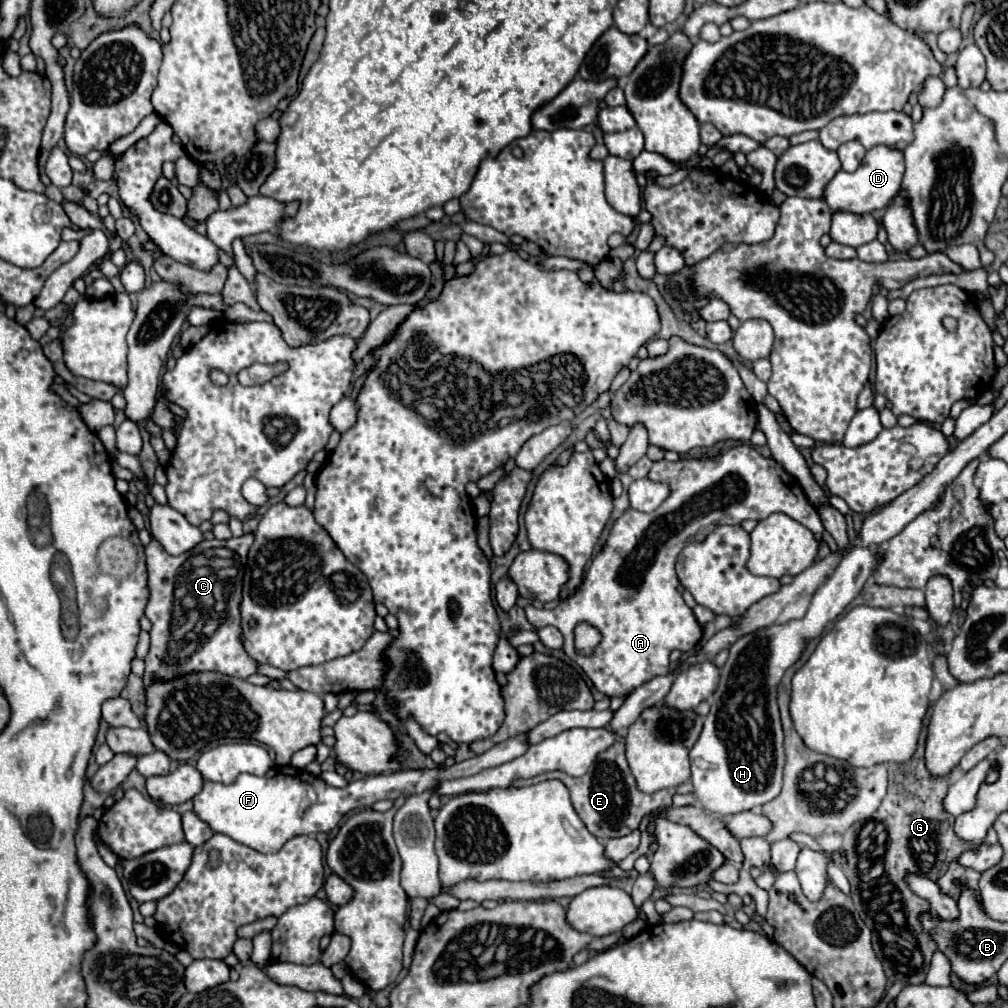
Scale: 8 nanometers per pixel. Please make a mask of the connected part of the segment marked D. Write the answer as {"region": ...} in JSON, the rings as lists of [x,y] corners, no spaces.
{"region":[[[874,146],[866,152],[862,164],[856,172],[836,172],[836,176],[830,180],[830,184],[824,190],[824,202],[830,206],[830,210],[846,210],[854,214],[868,214],[878,208],[886,208],[894,196],[900,192],[900,182],[904,174],[904,154],[902,150],[896,150],[892,146]]]}

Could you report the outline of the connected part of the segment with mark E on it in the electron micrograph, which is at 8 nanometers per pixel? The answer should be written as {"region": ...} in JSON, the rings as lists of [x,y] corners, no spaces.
{"region":[[[624,740],[616,742],[612,748],[596,756],[596,760],[592,762],[592,766],[584,776],[580,778],[558,776],[558,778],[568,786],[576,814],[582,818],[590,834],[594,834],[598,840],[628,836],[640,826],[640,820],[644,818],[644,814],[672,808],[672,796],[668,790],[644,794],[636,788],[636,780],[624,756]]]}

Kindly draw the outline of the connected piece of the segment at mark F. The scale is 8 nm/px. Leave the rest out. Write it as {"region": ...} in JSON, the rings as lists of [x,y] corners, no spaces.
{"region":[[[516,736],[512,740],[496,744],[480,756],[456,762],[450,768],[436,766],[424,770],[400,770],[392,774],[366,776],[360,780],[352,780],[346,788],[328,786],[320,778],[294,766],[274,766],[266,772],[266,776],[240,774],[232,784],[204,782],[202,792],[194,796],[194,812],[212,828],[212,832],[226,834],[232,840],[258,852],[278,852],[294,836],[330,832],[350,810],[368,808],[372,802],[382,798],[396,800],[400,796],[414,796],[446,780],[474,776],[486,768],[494,768],[514,760],[522,756],[526,750],[528,744],[524,744],[524,736]]]}

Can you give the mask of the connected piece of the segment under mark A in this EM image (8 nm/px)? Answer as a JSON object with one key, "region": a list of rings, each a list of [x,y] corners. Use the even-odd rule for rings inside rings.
{"region":[[[740,444],[736,448],[730,448],[728,452],[716,456],[716,458],[704,458],[704,460],[658,460],[648,472],[648,480],[662,482],[670,488],[668,498],[654,510],[654,512],[638,512],[638,510],[624,510],[624,514],[612,524],[610,534],[600,550],[600,554],[594,556],[588,578],[584,578],[582,588],[572,596],[562,600],[554,610],[546,608],[534,608],[526,606],[528,622],[540,630],[542,626],[556,626],[564,636],[564,654],[572,658],[592,680],[596,690],[606,694],[608,698],[622,698],[634,688],[646,684],[654,676],[668,674],[670,672],[670,652],[692,652],[696,642],[702,636],[702,628],[696,622],[692,610],[684,604],[682,594],[678,592],[678,578],[674,572],[674,562],[680,550],[692,542],[704,540],[714,528],[718,526],[736,526],[744,520],[764,520],[774,512],[782,512],[790,516],[792,520],[806,526],[814,538],[820,542],[824,534],[822,520],[816,512],[816,508],[806,500],[804,490],[800,484],[796,484],[796,478],[790,476],[776,460],[762,456],[754,446]],[[578,622],[588,622],[596,626],[602,632],[602,642],[596,646],[592,656],[580,656],[574,650],[574,626]]]}

